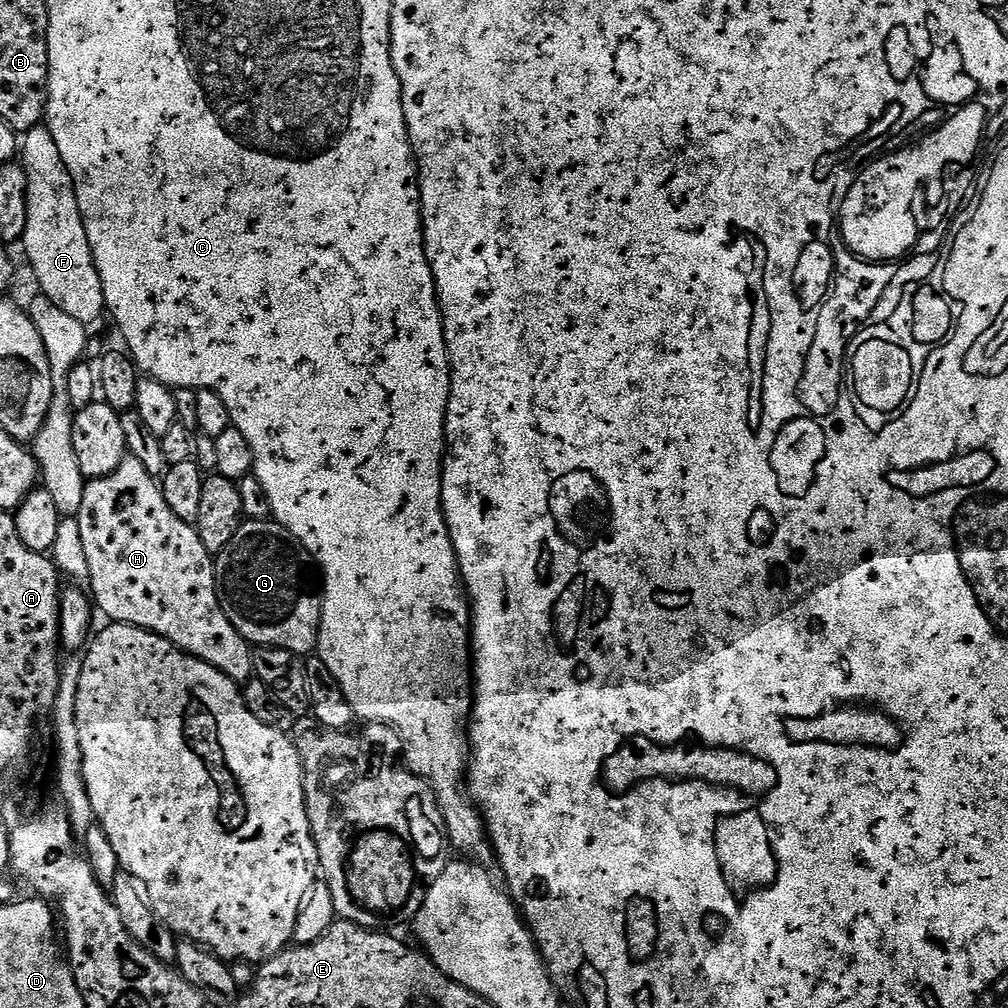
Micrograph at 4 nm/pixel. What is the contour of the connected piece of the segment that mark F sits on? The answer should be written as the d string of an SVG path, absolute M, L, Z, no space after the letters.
M46 126L31 128L22 136L22 163L28 170L28 217L26 218L26 230L22 247L28 255L28 264L36 275L36 284L39 291L54 306L58 306L65 312L78 318L86 326L92 323L101 315L105 315L104 291L102 282L98 278L96 263L90 250L88 235L82 222L82 214L78 210L78 198L74 190L74 182L70 178L70 170L66 170L66 162L62 162L62 153L54 143L54 134Z

